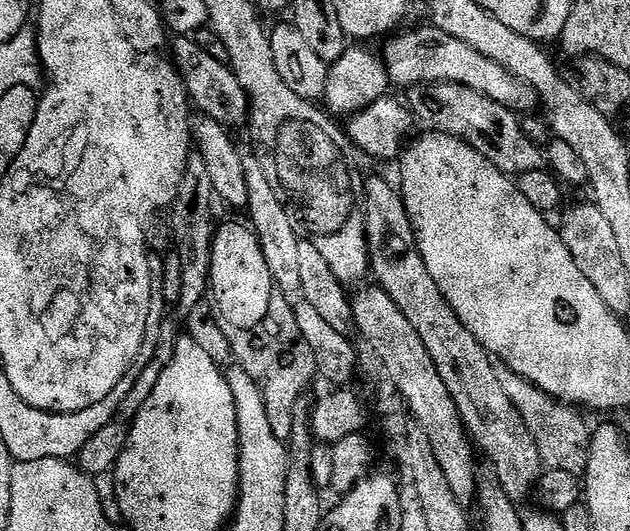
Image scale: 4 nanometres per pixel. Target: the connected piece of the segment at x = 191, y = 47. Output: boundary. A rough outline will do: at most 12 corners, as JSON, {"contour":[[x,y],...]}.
{"contour":[[193,36],[171,42],[192,105],[244,127],[251,107],[233,69]]}

